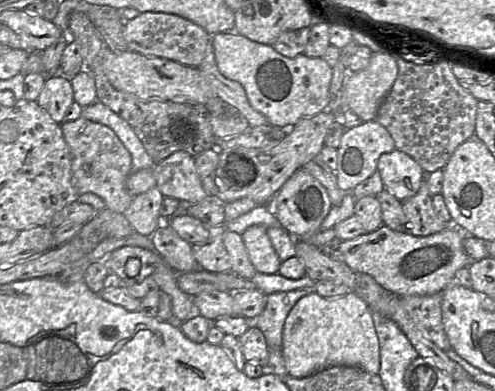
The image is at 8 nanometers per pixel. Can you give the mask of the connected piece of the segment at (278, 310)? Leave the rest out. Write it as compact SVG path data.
M315 286L267 295L263 312L249 321L262 331L268 349L281 350L283 327L289 312L298 300L313 292L315 292Z

